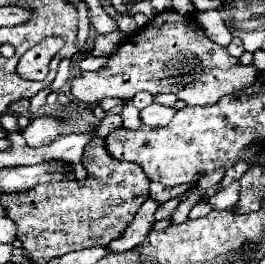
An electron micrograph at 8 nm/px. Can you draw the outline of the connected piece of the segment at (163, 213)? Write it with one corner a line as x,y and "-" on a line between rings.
172,198
172,200
164,202
164,204
160,204
158,210
156,210
156,220
160,222
160,220
164,220
164,218
170,218
170,214
174,212
176,206
178,206
178,198

